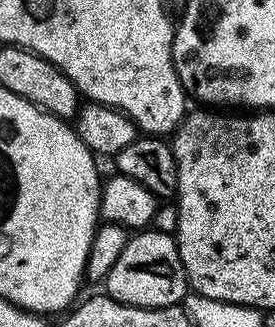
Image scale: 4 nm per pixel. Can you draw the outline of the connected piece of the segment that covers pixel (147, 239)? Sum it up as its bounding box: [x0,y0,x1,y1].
[105,228,189,310]

